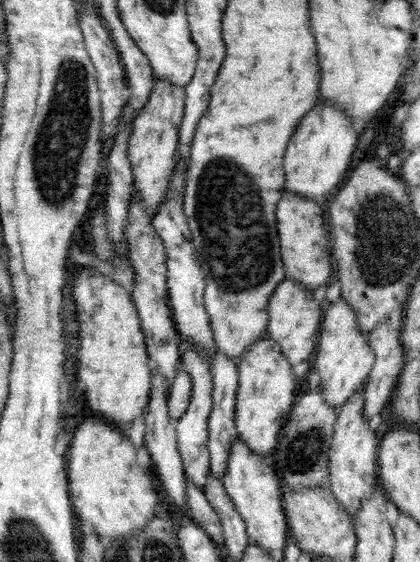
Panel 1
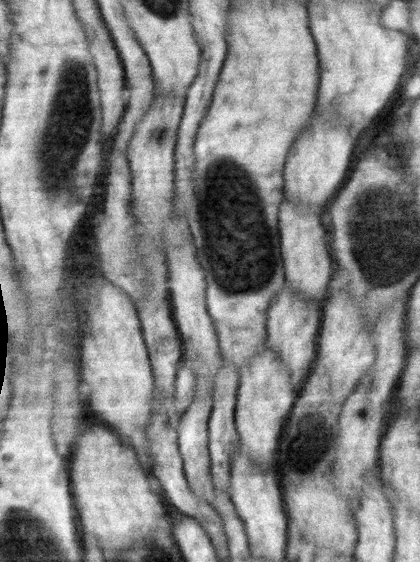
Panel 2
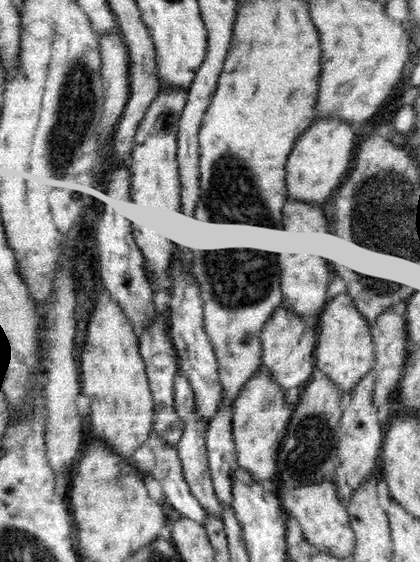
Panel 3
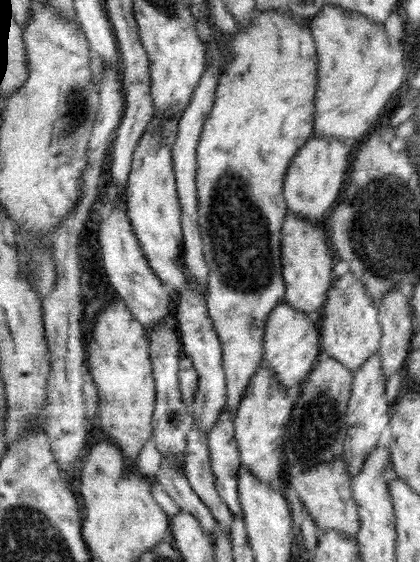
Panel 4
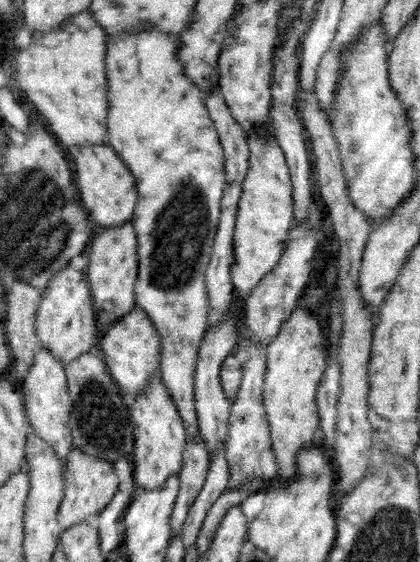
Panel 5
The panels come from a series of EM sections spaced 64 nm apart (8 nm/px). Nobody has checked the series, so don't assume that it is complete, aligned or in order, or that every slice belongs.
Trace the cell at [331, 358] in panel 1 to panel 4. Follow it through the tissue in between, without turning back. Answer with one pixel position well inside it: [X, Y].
[352, 331]

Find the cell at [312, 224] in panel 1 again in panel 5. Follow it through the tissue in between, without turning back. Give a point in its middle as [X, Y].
[111, 265]

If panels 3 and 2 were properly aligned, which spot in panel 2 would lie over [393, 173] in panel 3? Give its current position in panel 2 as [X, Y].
[390, 184]

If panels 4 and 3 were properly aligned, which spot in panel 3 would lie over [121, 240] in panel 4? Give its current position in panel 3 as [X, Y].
[120, 246]

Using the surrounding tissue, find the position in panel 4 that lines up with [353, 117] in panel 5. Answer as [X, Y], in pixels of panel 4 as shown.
[66, 117]

